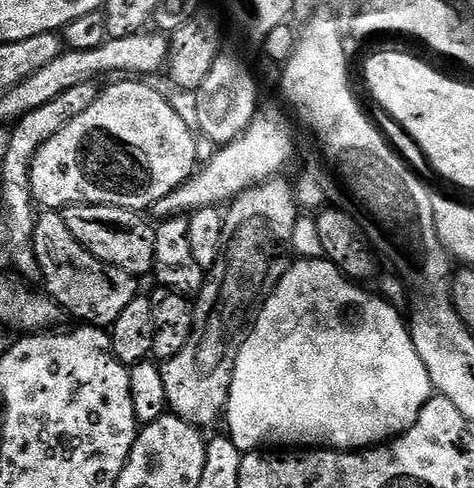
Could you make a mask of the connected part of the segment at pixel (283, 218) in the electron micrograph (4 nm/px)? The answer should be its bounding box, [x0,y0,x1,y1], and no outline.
[161,176,297,428]

